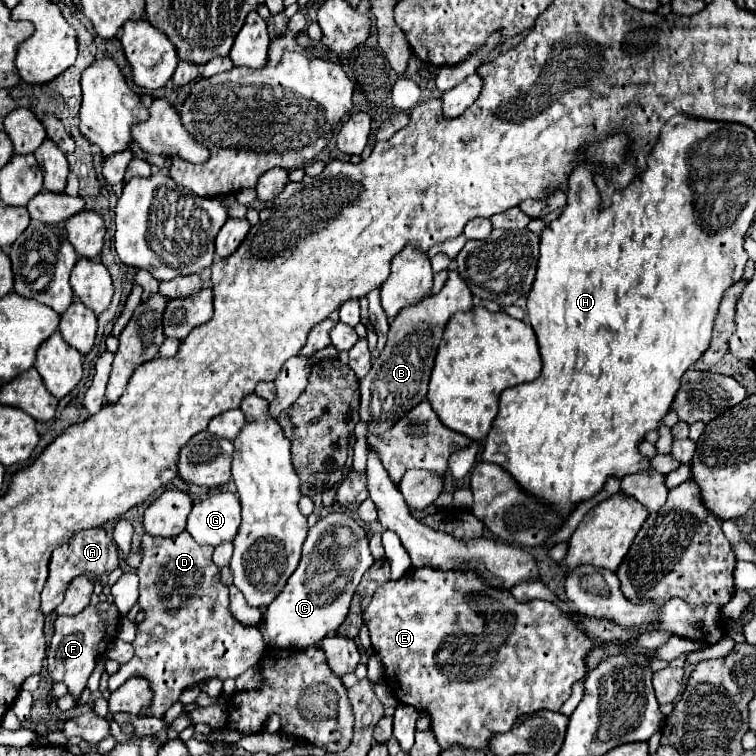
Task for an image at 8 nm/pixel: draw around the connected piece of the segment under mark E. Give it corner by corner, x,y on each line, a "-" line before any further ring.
431,567
409,569
399,581
387,581
385,585
377,587
377,591
373,593
371,605
363,611
363,619
369,629
371,645
375,653
381,657
381,663
385,667
385,683
393,689
393,693
403,705
411,705
417,711
423,711
429,715
431,731
443,751
451,749
453,745
461,745
461,749
485,749
489,741
493,739
493,735
509,731
513,723
517,721
517,717
529,715
541,709
559,711
559,707
569,699
573,683
585,677
587,673
585,655
593,647
593,643
583,633
579,633
573,621
549,601
535,599
529,603
517,603
509,591
485,587
483,579
477,579
477,575
465,575
463,571
433,571

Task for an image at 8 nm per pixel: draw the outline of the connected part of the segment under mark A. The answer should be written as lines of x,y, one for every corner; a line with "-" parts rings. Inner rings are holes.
95,527
95,529
85,529
85,531
79,531
77,535
73,535
65,545
57,547
51,555
51,561
49,561
49,577
47,577
47,583
45,583
45,589
41,591
41,611
45,615
49,615
61,601
63,601
63,595
65,595
65,589
67,585
71,583
73,577
77,575
89,575
89,573
95,573
101,581
101,575
103,573
111,573
113,569
119,567
119,553
117,553
117,547
113,543
113,539
107,537
107,533
101,529
101,527

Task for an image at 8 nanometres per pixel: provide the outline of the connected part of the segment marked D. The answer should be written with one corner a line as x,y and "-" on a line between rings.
187,531
173,539
153,539
151,535
143,535
141,539
143,559
137,569
139,575
139,607
143,609
145,617
137,625
137,637
133,641
135,657
121,665
121,669
111,675
108,681
108,690
115,691
129,677
143,677
149,681
149,687
153,691
151,705
141,711
145,717
157,717
161,719
165,711
177,703
179,695
193,687
195,683
201,683
205,679
217,677
221,681
225,679
237,679
241,673
257,665
265,653
265,643
261,639
261,633
257,627
243,627
229,611
229,589
221,583
219,567
213,563
213,547
199,545

